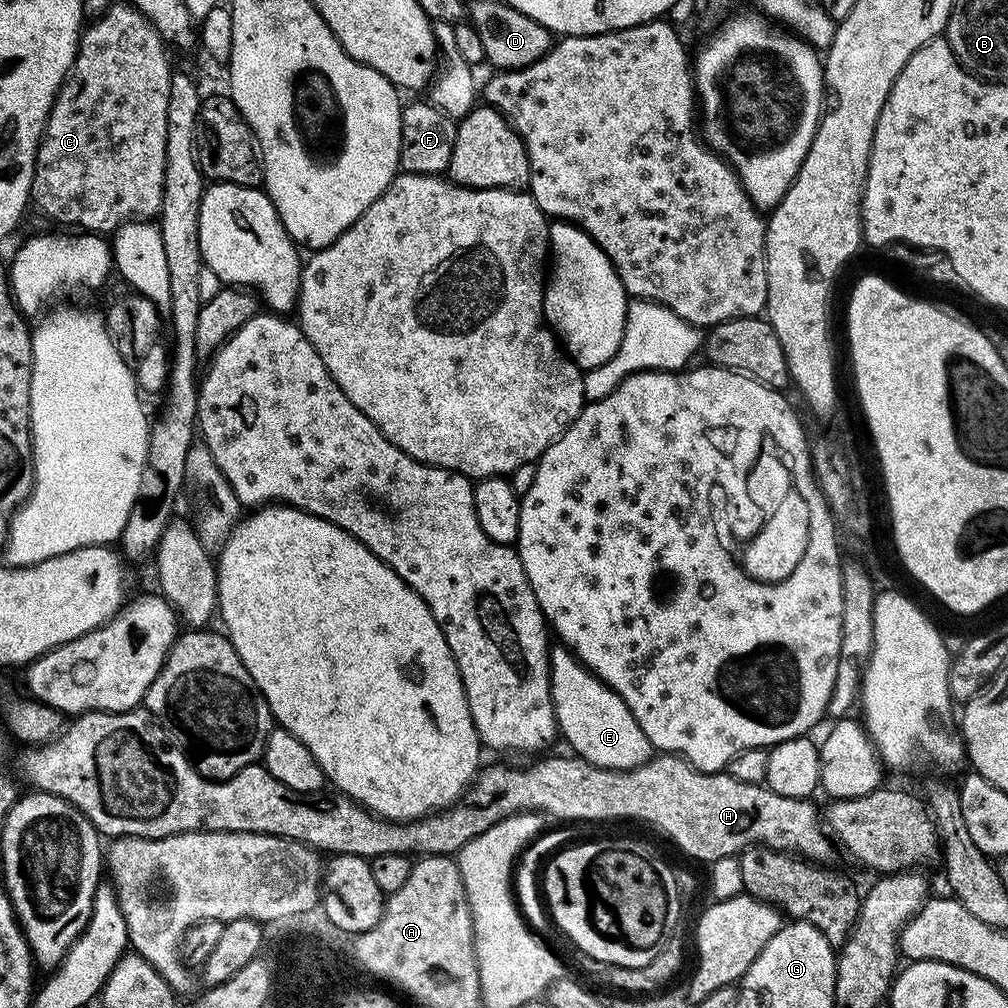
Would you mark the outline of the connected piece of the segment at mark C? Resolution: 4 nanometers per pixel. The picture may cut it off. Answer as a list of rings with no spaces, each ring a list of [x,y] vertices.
[[[113,3],[102,18],[91,21],[80,33],[80,46],[76,49],[76,57],[68,77],[64,79],[54,106],[48,115],[44,127],[44,137],[40,139],[36,155],[36,173],[32,183],[30,197],[34,208],[37,208],[48,220],[57,220],[60,224],[73,224],[73,229],[83,230],[88,234],[112,234],[129,222],[148,222],[159,217],[162,206],[162,186],[166,174],[166,105],[170,103],[170,82],[172,81],[173,65],[168,65],[166,43],[156,32],[154,25],[131,3]]]

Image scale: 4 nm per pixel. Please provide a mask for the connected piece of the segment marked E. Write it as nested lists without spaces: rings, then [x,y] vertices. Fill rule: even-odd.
[[[556,646],[548,657],[552,667],[552,704],[556,708],[559,735],[568,739],[573,753],[599,768],[625,772],[652,759],[652,743],[642,734],[642,726],[630,714],[623,698],[610,690],[595,674],[588,671],[567,648]]]

